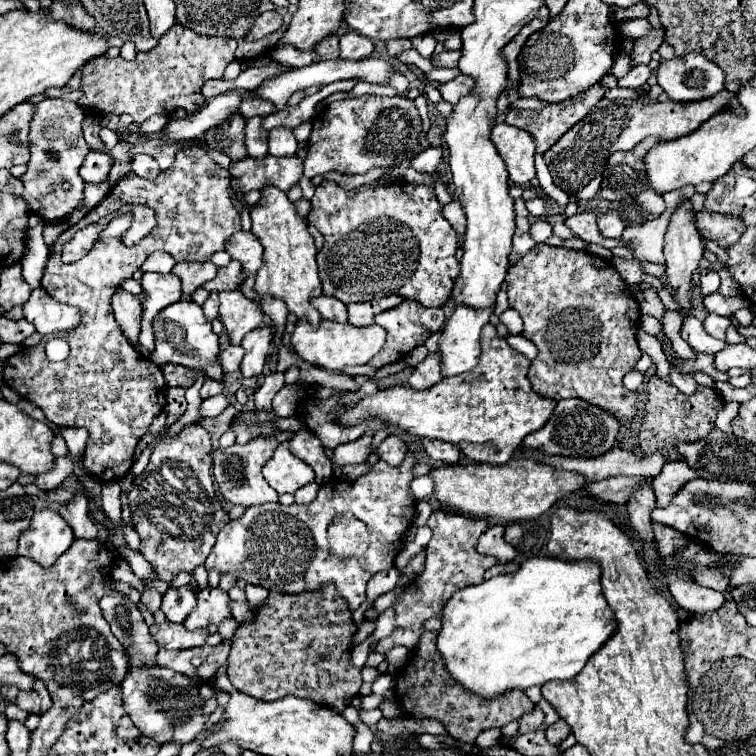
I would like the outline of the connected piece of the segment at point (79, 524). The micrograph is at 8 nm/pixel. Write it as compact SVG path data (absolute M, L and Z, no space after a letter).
M75 493L67 505L61 505L59 515L69 523L77 539L97 539L97 527L83 493Z

